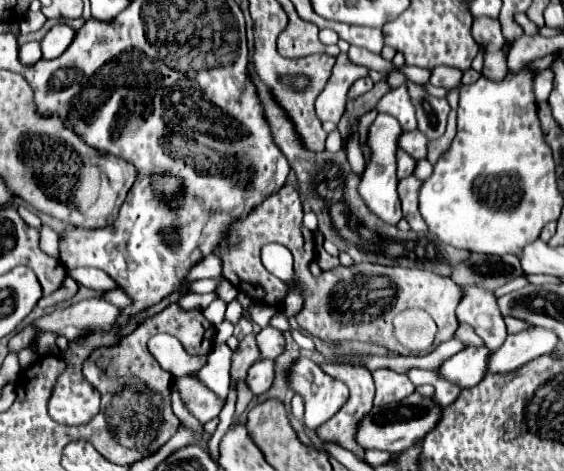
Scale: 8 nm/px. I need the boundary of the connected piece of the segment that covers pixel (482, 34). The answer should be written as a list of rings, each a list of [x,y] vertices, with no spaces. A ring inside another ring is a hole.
[[[474,19],[472,23],[472,37],[478,41],[478,45],[484,49],[484,77],[490,79],[504,79],[508,73],[506,67],[506,53],[504,53],[504,37],[500,31],[498,19]]]

